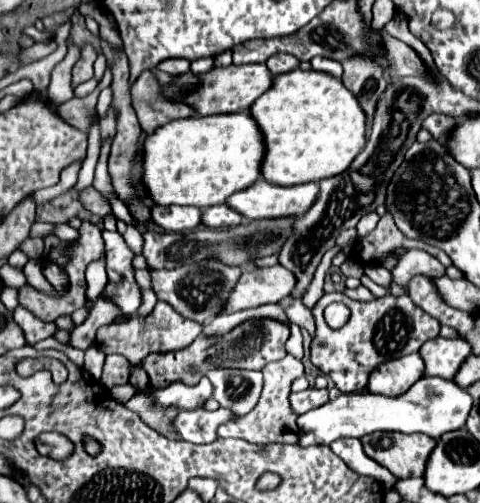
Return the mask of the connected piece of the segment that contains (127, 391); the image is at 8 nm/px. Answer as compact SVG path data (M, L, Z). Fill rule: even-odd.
M126 383L126 385L118 385L118 387L110 389L110 395L112 395L118 403L126 403L134 393L136 393L136 391L134 391L134 387L132 387L130 383Z

